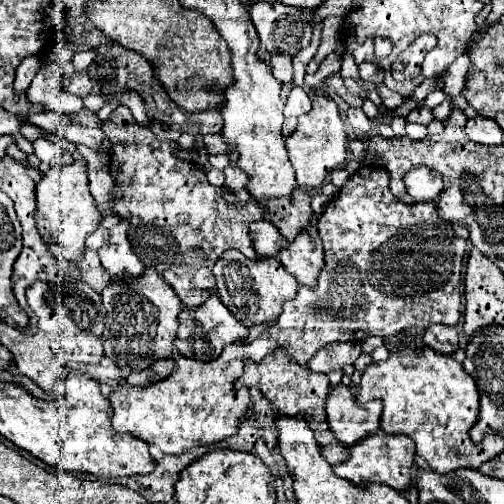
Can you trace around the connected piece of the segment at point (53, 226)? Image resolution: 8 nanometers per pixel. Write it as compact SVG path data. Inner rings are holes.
M75 160L73 164L51 164L51 170L43 174L41 182L35 186L37 196L37 230L43 240L57 244L55 256L61 264L77 264L85 248L87 236L97 228L101 212L89 192L87 162Z

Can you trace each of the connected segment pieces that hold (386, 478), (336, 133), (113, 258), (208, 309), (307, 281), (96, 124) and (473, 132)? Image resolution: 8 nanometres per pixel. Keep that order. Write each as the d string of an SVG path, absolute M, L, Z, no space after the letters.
M379 430L373 436L361 440L361 444L353 444L353 448L349 448L349 458L333 466L333 472L339 478L347 478L355 484L383 482L395 490L405 490L411 482L413 456L415 456L415 444L413 440L409 440L409 436L385 436L385 432Z
M315 96L313 108L299 116L297 128L287 138L287 152L297 174L297 184L303 188L321 188L327 174L347 160L347 142L345 122L337 104L333 100L325 100L323 96Z
M119 220L115 226L109 228L111 234L109 248L99 250L101 264L115 282L135 278L145 270L143 262L137 258L137 254L133 254L127 230L129 230L129 220Z
M213 294L213 296L209 296L209 300L205 300L205 304L197 306L197 308L181 310L175 348L183 356L207 362L207 360L215 360L221 354L223 344L243 340L243 338L247 338L247 328L229 312L229 308L219 300L219 296Z
M315 226L299 232L295 240L279 252L279 260L283 266L297 278L299 284L317 286L319 270L323 268L323 244Z
M81 108L79 112L75 112L75 116L69 114L69 120L75 122L75 124L79 124L79 126L91 126L91 128L103 128L103 124L105 124L103 120L97 118L95 112L91 112L87 108Z
M475 116L469 118L465 124L465 134L479 144L501 144L503 138L503 130L495 120L483 118L483 116Z

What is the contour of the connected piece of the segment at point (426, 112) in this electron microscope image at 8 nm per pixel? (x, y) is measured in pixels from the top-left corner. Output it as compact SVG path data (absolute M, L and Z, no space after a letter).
M415 108L415 110L411 110L411 112L407 114L407 120L427 126L427 124L433 120L433 114L431 114L429 108Z

